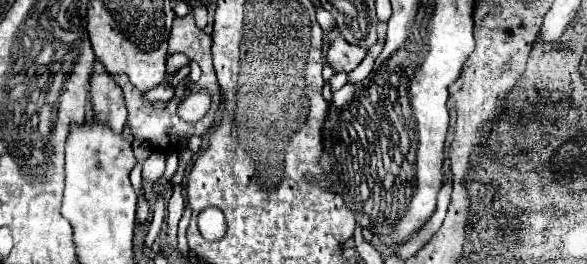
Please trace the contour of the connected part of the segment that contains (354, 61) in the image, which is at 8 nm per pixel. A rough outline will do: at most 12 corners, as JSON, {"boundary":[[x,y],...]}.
{"boundary":[[338,29],[330,41],[328,63],[336,71],[352,71],[368,49],[346,43]]}

